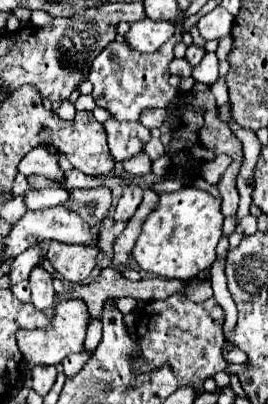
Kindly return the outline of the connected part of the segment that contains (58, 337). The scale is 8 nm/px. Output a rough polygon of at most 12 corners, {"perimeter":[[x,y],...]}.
{"perimeter":[[80,299],[54,307],[46,329],[18,329],[24,371],[84,349]]}

